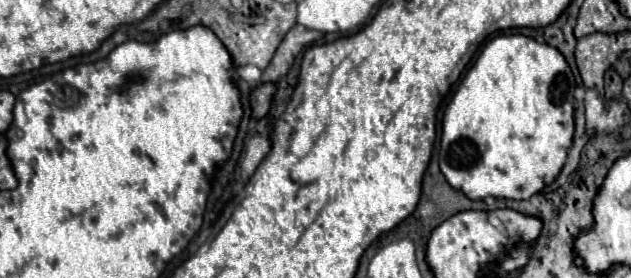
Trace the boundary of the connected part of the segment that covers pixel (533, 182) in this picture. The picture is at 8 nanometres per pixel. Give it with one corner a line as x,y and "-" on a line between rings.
498,35
492,41
488,41
484,45
484,49
480,51
478,59
474,61
474,65
468,69
462,83
458,85
452,101
444,109
442,141
440,141
440,169
442,169
444,177
448,179
448,183
454,189
460,189
470,199
484,199
488,195
506,197
506,199
530,199
542,187
550,185
558,177
558,173
566,161
568,147
572,145
572,137
574,137
574,87
576,87
576,83
574,83
572,69
570,69
568,61
564,59
564,55
556,47
550,47
548,43
538,43
524,35

